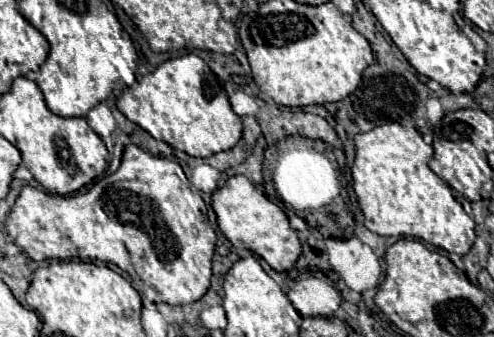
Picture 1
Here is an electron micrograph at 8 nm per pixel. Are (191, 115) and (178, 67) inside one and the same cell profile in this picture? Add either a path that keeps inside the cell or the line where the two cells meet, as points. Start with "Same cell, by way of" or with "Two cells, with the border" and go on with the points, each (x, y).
Same cell, by way of (192, 103), (183, 88)

